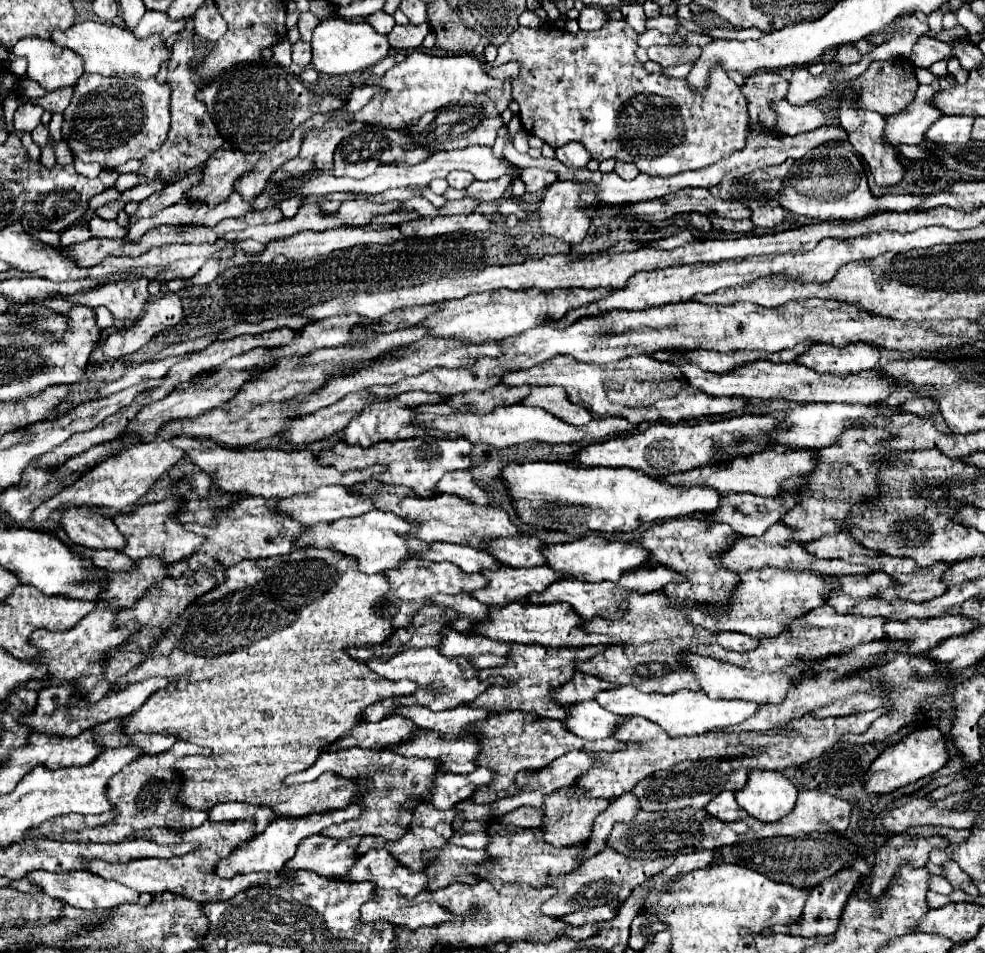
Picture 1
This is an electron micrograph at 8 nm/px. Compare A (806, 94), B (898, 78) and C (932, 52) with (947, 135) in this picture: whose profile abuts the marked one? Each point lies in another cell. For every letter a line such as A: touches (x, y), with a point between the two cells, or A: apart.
A: apart
B: apart
C: apart

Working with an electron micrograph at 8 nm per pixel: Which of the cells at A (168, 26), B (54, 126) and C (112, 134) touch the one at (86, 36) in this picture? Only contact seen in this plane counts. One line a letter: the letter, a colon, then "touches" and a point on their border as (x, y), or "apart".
A: touches (147, 37)
B: apart
C: touches (119, 75)

